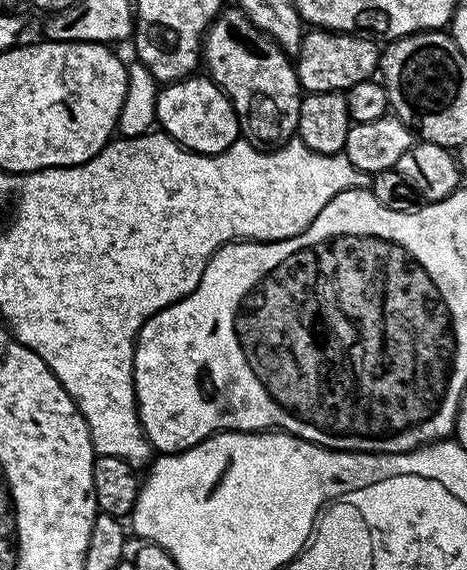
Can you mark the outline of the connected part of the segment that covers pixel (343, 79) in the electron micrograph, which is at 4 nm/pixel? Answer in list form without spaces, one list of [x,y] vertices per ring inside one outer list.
[[[325,28],[304,31],[303,41],[293,60],[300,89],[304,93],[346,93],[348,88],[357,86],[357,82],[365,82],[376,75],[380,51],[380,45],[363,34],[329,32]]]

